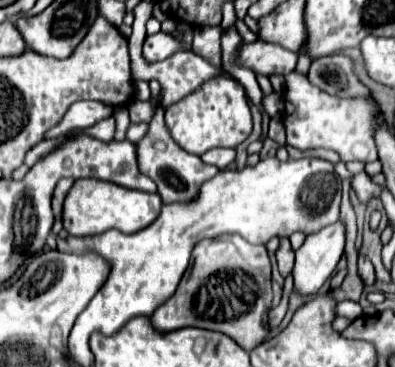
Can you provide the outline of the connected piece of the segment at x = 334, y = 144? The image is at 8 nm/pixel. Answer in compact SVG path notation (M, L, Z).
M292 72L286 76L286 94L284 94L284 116L282 124L286 130L286 144L298 150L310 148L330 148L344 162L360 160L374 162L376 160L376 144L372 138L374 118L378 114L378 106L372 100L342 100L338 96L330 96L308 82L306 76Z

